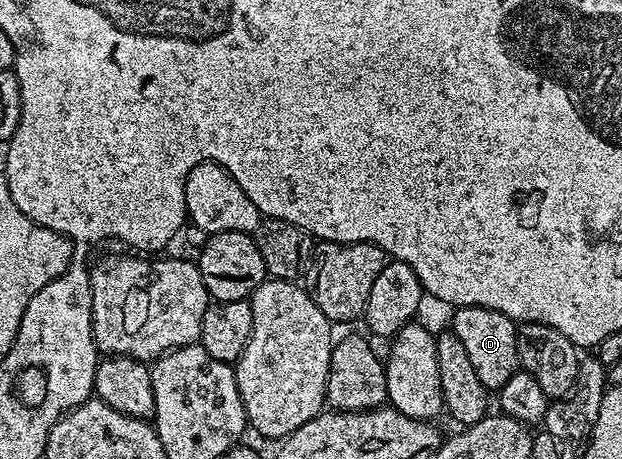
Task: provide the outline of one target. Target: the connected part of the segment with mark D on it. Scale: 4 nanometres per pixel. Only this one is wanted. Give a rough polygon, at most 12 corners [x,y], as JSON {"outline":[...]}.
{"outline":[[488,307],[455,308],[452,331],[480,383],[519,372],[518,325]]}

